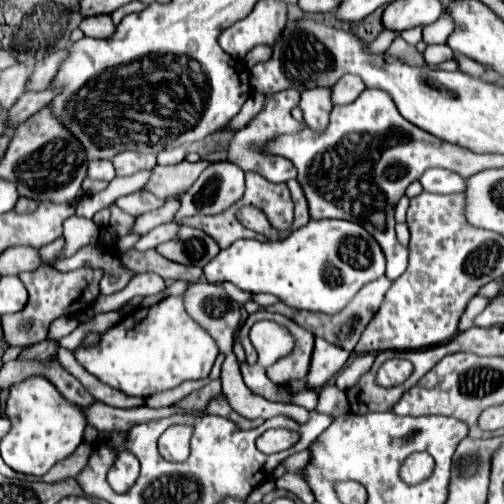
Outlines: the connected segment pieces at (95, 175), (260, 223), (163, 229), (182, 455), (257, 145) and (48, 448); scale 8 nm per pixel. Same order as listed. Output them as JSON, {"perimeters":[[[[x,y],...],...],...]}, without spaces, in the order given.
{"perimeters":[[[[92,160],[88,164],[88,178],[92,180],[112,180],[114,178],[114,168],[110,160]]],[[[248,206],[248,208],[242,208],[238,214],[244,214],[244,224],[246,224],[246,228],[260,232],[260,234],[266,236],[268,240],[284,240],[284,238],[290,236],[290,230],[286,230],[286,232],[274,230],[274,228],[270,226],[270,222],[266,220],[266,216],[264,216],[258,208],[250,208],[250,206]]],[[[168,222],[168,224],[160,224],[156,226],[154,230],[150,230],[148,234],[144,234],[138,242],[136,242],[136,250],[144,252],[144,250],[150,250],[150,248],[156,248],[158,244],[162,242],[168,242],[168,240],[174,240],[180,232],[180,224],[176,222]]],[[[170,426],[158,440],[158,449],[161,456],[170,462],[184,462],[190,452],[190,438],[192,426]]],[[[282,90],[276,92],[272,96],[266,98],[264,108],[258,112],[256,118],[252,118],[252,122],[248,126],[244,126],[230,142],[230,150],[228,150],[228,160],[238,164],[244,172],[252,170],[262,174],[266,180],[270,182],[288,182],[292,178],[296,178],[296,168],[290,164],[288,158],[284,156],[272,156],[268,152],[264,152],[266,144],[272,142],[276,136],[282,134],[296,134],[300,132],[300,128],[304,128],[304,122],[298,122],[292,118],[290,110],[300,102],[300,92],[298,90]]],[[[42,376],[28,378],[12,386],[6,400],[6,412],[8,420],[12,422],[12,430],[2,438],[2,458],[16,472],[42,476],[56,462],[72,454],[82,442],[82,430],[86,428],[82,410],[76,404],[64,400],[60,392]]]]}

